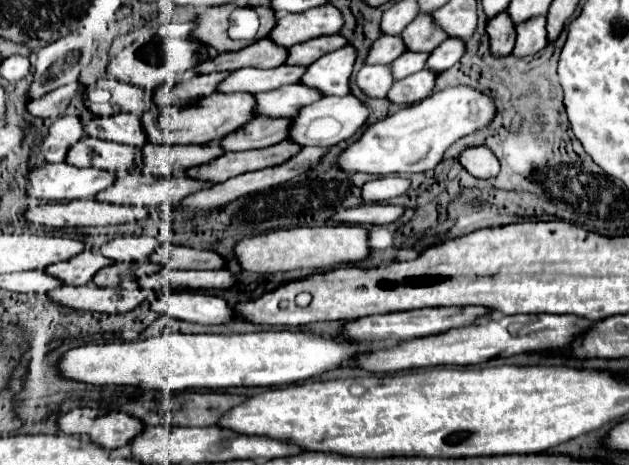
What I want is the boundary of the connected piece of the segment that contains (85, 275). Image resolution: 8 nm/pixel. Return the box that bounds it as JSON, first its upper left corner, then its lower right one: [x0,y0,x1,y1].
[45,251,115,285]

